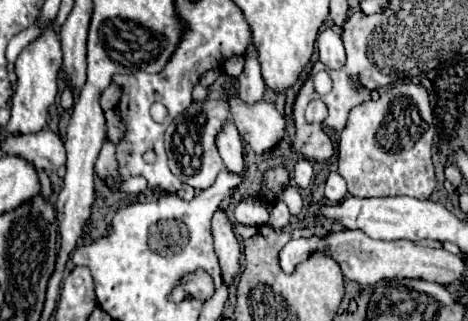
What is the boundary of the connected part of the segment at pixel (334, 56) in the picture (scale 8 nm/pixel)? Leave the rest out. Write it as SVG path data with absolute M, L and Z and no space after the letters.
M326 27L324 31L320 31L320 35L316 39L316 45L318 45L320 61L328 69L340 69L340 67L344 67L344 61L346 61L344 45L342 45L340 35L334 29Z

